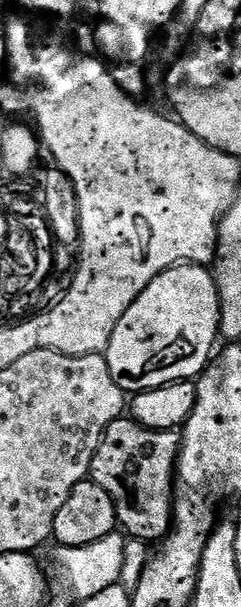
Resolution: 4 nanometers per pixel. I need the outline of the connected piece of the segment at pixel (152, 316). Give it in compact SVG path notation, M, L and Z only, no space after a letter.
M175 265L173 269L162 271L162 275L158 275L158 279L154 279L154 283L150 283L150 287L146 287L146 291L142 291L142 295L138 295L138 299L134 303L130 303L126 315L122 315L122 319L118 319L118 327L114 327L114 335L110 335L110 343L106 350L110 375L114 375L114 383L118 383L118 387L122 387L125 394L128 395L169 385L175 381L190 381L199 378L213 360L214 350L217 348L216 337L220 336L220 292L216 286L213 270L202 265Z

